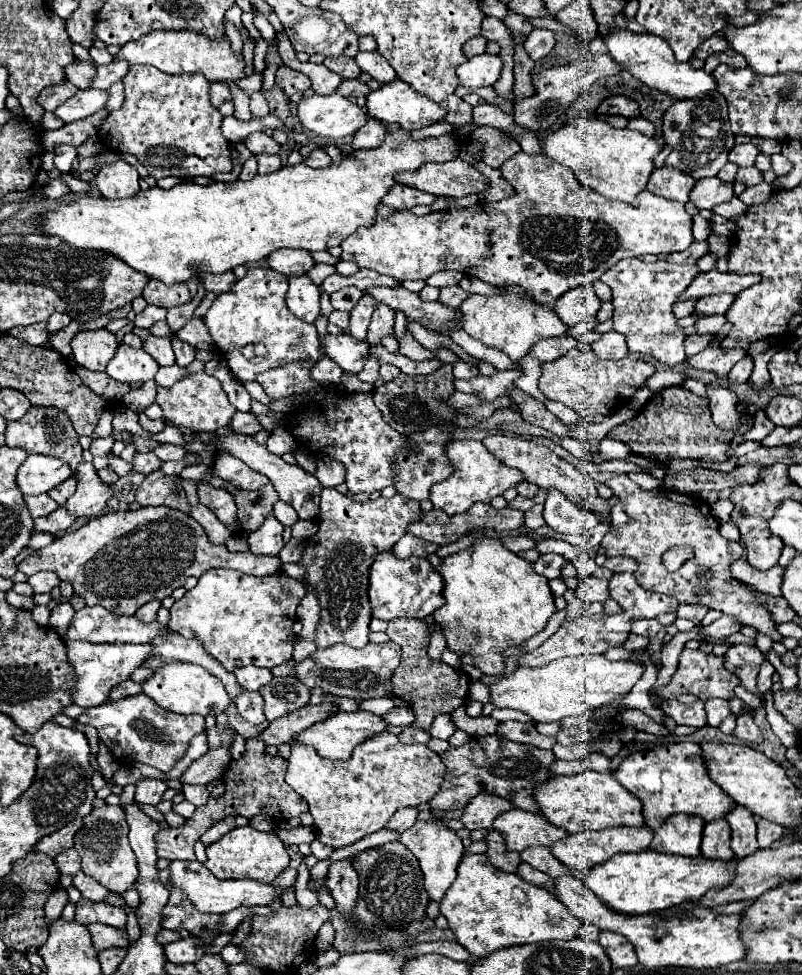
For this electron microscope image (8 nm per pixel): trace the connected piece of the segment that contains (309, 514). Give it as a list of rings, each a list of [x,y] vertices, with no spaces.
[[[231,432],[231,434],[225,436],[225,438],[211,438],[209,434],[195,434],[195,438],[203,440],[203,442],[217,442],[217,448],[219,448],[219,450],[229,450],[233,456],[237,456],[239,460],[243,460],[243,462],[245,462],[249,468],[253,468],[255,472],[265,474],[265,476],[271,480],[271,484],[275,486],[279,498],[281,498],[285,504],[293,506],[301,520],[313,520],[313,518],[317,518],[317,514],[319,514],[319,494],[321,494],[321,490],[323,490],[321,482],[317,480],[317,476],[305,472],[301,466],[287,464],[281,456],[275,456],[275,454],[267,452],[265,446],[259,446],[251,436],[245,436],[245,434],[235,434],[235,432]]]

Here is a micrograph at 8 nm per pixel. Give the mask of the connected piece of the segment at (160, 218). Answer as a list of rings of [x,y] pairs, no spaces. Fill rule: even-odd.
[[[397,130],[387,134],[383,144],[375,150],[357,150],[353,158],[341,160],[327,168],[311,168],[307,164],[283,166],[273,174],[257,174],[253,180],[235,180],[231,184],[215,182],[199,186],[193,182],[181,182],[169,190],[149,188],[135,196],[121,200],[107,200],[103,196],[81,196],[69,204],[61,204],[55,210],[45,210],[41,220],[35,222],[35,230],[43,236],[57,236],[65,244],[77,250],[101,250],[123,260],[133,270],[157,278],[167,286],[199,278],[207,272],[223,274],[235,266],[249,264],[267,258],[277,248],[303,248],[309,252],[327,250],[339,246],[359,226],[371,226],[377,212],[375,206],[395,184],[393,176],[401,170],[417,170],[423,162],[447,162],[459,156],[459,142],[455,152],[455,138],[423,138],[413,140],[409,132]]]

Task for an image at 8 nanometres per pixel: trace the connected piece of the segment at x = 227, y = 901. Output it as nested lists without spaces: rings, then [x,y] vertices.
[[[173,860],[173,862],[169,862],[169,872],[171,872],[171,878],[169,878],[167,886],[183,890],[185,896],[193,902],[193,906],[203,914],[225,914],[239,906],[269,904],[275,896],[281,894],[271,884],[261,884],[261,882],[253,882],[253,880],[219,880],[219,878],[215,878],[213,872],[209,872],[209,868],[205,868],[197,860],[193,860],[193,862]]]

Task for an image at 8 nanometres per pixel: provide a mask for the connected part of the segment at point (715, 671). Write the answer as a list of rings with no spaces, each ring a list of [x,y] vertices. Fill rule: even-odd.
[[[685,648],[679,656],[679,664],[677,664],[677,670],[675,674],[671,676],[671,682],[663,688],[657,688],[653,694],[659,698],[659,700],[675,700],[677,696],[681,694],[695,694],[699,696],[701,700],[703,698],[711,698],[711,696],[717,696],[717,698],[733,698],[733,688],[741,684],[741,680],[731,674],[729,670],[725,670],[723,666],[723,656],[713,656],[713,654],[705,654],[701,650],[689,650]]]

